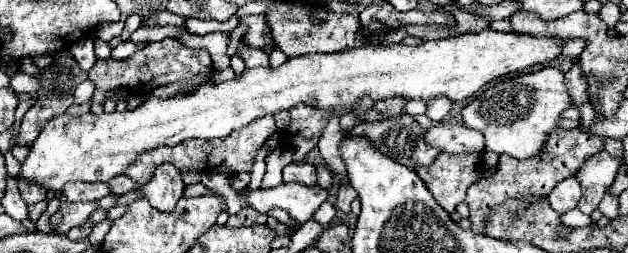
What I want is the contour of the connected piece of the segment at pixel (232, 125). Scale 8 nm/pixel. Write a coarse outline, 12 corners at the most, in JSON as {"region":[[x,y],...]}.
{"region":[[481,30],[305,54],[45,124],[19,176],[61,192],[145,150],[361,96],[453,102],[563,38]]}

